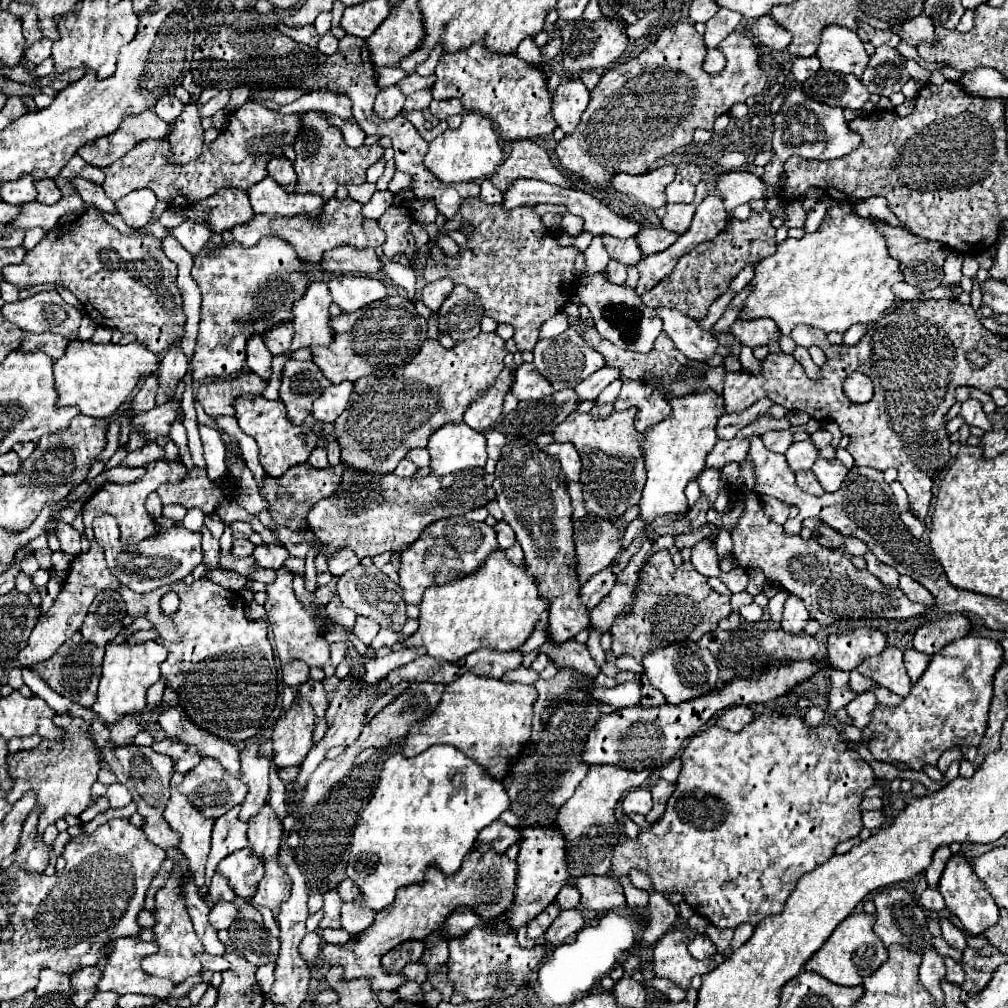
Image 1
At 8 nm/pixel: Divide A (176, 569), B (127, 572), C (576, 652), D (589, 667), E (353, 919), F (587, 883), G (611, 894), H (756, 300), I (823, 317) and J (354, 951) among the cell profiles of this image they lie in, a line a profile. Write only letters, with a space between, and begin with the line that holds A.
A B
C D
E
F G
H I
J

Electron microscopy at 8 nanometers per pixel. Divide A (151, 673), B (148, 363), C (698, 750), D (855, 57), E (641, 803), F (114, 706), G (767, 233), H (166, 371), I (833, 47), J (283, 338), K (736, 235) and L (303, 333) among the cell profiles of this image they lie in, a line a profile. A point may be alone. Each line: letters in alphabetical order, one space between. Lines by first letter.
A F
B
C
D I
E
G K
H
J
L

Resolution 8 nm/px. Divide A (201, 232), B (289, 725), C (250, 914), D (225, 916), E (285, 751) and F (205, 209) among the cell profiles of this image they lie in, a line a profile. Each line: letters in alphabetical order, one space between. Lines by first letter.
A
B E
C
D
F

